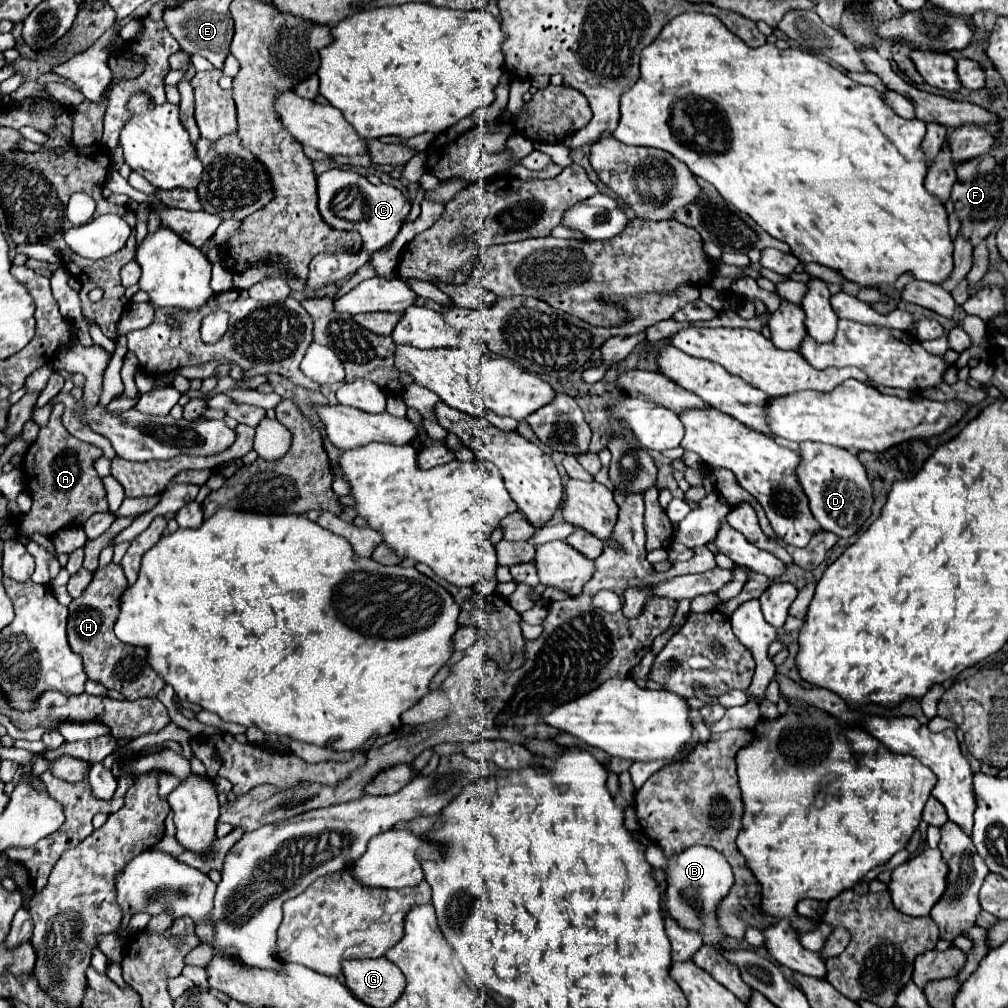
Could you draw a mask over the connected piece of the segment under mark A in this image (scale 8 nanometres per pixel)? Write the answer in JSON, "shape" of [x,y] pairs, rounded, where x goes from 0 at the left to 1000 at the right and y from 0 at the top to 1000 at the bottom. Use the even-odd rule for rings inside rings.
{"shape":[[[56,400],[54,406],[52,406],[50,420],[40,426],[38,436],[30,441],[30,445],[26,447],[26,451],[22,455],[22,467],[24,467],[24,473],[26,473],[26,483],[28,483],[28,489],[32,491],[32,505],[28,509],[18,511],[16,517],[14,517],[20,533],[32,533],[34,529],[54,531],[58,525],[62,525],[65,521],[77,521],[79,523],[91,509],[107,507],[105,487],[101,485],[101,493],[99,493],[99,473],[97,473],[95,465],[89,463],[89,453],[101,453],[101,447],[97,443],[93,443],[89,439],[81,439],[73,432],[69,432],[67,426],[62,422],[60,406],[63,406],[63,402]]]}

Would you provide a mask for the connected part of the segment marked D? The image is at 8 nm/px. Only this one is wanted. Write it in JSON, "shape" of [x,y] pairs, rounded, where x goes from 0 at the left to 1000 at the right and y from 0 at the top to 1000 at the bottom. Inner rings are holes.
{"shape":[[[800,438],[794,441],[794,461],[790,463],[790,473],[802,493],[804,507],[815,525],[841,535],[863,513],[865,485],[863,477],[859,477],[859,465],[855,465],[855,459],[847,449],[827,441]]]}

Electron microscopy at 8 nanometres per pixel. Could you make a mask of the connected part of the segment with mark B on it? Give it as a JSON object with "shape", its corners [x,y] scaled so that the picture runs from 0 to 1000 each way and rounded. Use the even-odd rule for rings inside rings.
{"shape":[[[643,838],[641,854],[647,860],[657,860],[661,864],[661,904],[665,906],[665,910],[673,912],[673,916],[677,916],[687,924],[694,924],[698,928],[698,936],[714,939],[718,928],[710,920],[708,902],[728,876],[726,862],[722,854],[716,850],[716,846],[698,838],[690,838],[687,842],[677,844],[673,850],[661,852],[651,838]]]}

